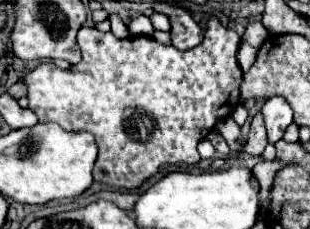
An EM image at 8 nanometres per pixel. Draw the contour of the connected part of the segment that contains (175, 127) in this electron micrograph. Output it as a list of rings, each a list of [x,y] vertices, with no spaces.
[[[217,19],[207,23],[203,43],[189,51],[161,45],[151,37],[129,37],[119,41],[111,33],[83,27],[79,29],[79,47],[83,53],[79,65],[61,69],[53,63],[41,63],[33,71],[27,71],[25,85],[29,89],[29,109],[41,123],[51,121],[59,123],[63,129],[89,131],[95,135],[99,143],[99,157],[93,171],[97,183],[137,189],[155,175],[163,163],[195,165],[201,161],[197,143],[213,131],[217,121],[229,117],[239,101],[239,83],[243,81],[243,71],[235,59],[239,43],[239,35],[223,27]]]

